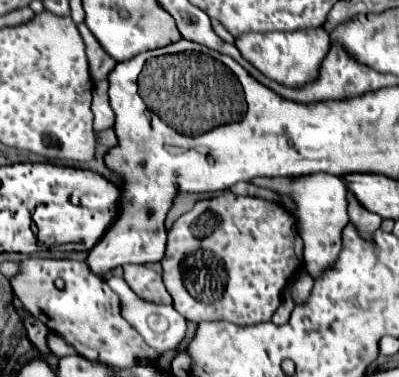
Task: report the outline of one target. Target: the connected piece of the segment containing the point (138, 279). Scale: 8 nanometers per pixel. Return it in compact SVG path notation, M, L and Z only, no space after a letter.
M124 265L122 269L124 269L124 281L138 297L160 305L172 303L172 297L168 295L162 277L156 271L148 269L146 265Z

